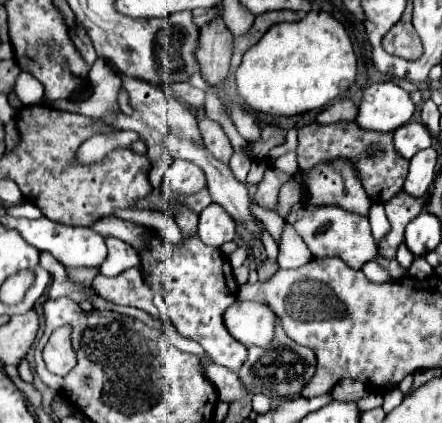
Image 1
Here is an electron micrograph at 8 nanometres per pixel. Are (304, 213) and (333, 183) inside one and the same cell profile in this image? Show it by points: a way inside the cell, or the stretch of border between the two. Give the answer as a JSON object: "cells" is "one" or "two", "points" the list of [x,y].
{"cells":"two","points":[[305,201],[316,206],[337,206],[341,209],[347,210],[349,213],[356,213],[359,214],[361,217],[368,217]]}

